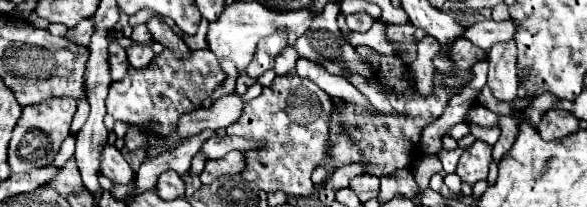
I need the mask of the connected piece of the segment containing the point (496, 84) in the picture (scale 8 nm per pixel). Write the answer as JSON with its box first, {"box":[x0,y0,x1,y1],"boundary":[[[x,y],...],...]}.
{"box":[487,40,517,100],"boundary":[[[509,40],[509,44],[493,44],[493,48],[489,50],[487,86],[497,100],[517,98],[517,48],[513,40]]]}

